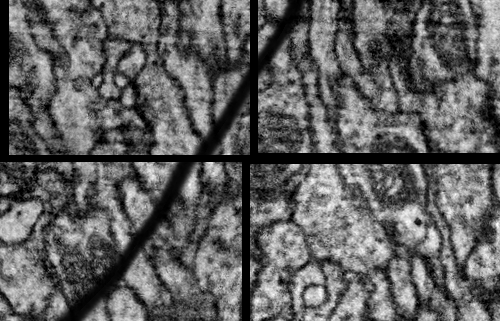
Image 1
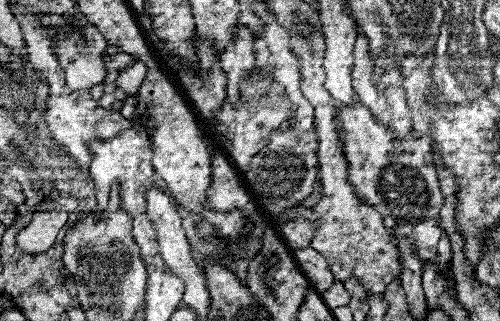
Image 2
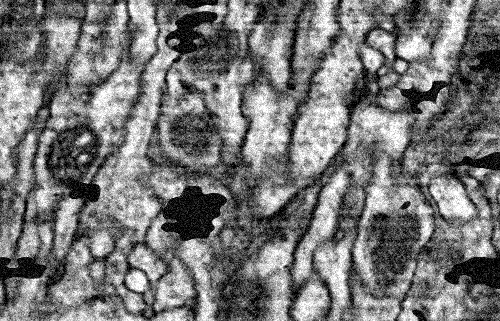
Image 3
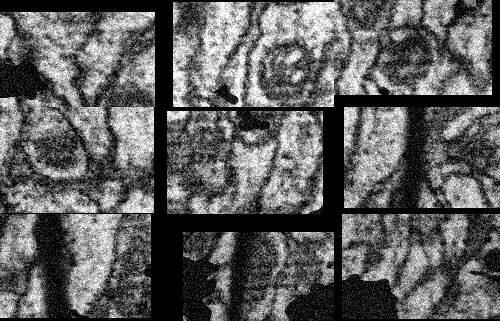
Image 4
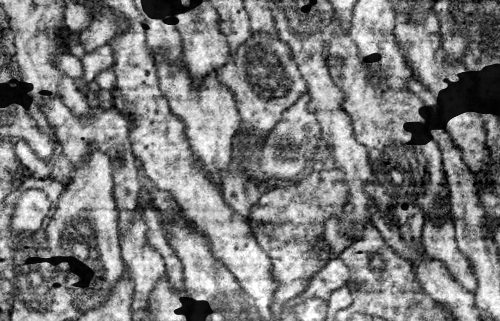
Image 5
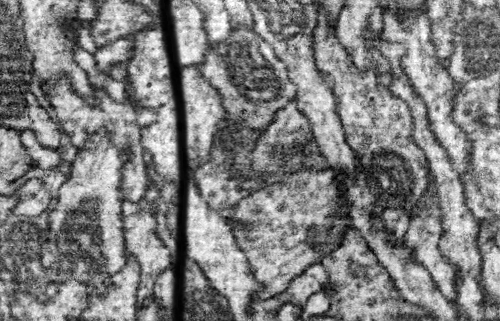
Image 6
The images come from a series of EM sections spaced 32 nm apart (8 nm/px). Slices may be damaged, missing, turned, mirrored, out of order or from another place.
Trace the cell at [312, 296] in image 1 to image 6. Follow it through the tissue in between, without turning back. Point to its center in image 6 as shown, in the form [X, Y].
[318, 305]

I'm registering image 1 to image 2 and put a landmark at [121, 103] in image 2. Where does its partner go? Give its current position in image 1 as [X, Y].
[121, 93]

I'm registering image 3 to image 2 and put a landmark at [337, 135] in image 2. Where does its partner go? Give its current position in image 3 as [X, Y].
[141, 99]

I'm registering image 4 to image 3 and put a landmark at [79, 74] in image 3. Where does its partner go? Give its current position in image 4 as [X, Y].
[272, 208]

